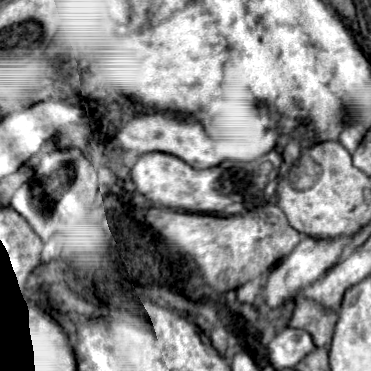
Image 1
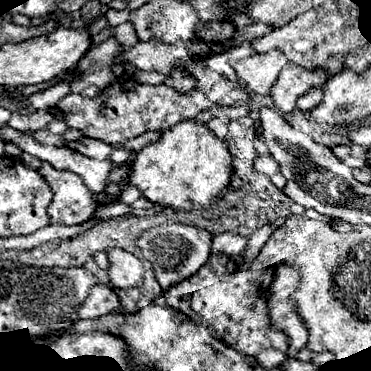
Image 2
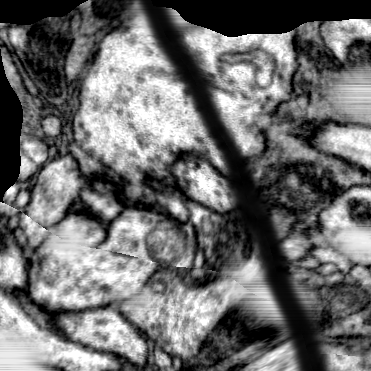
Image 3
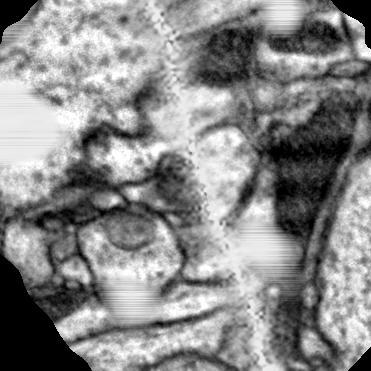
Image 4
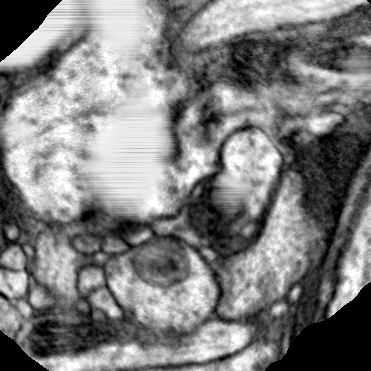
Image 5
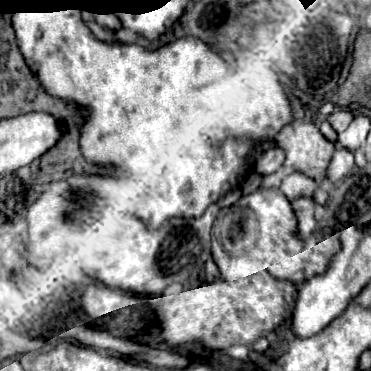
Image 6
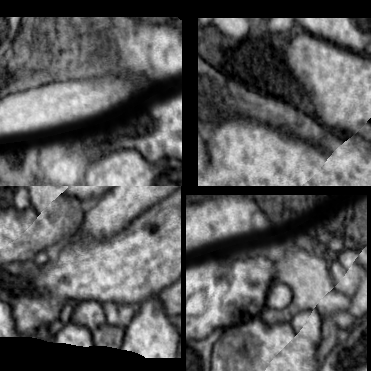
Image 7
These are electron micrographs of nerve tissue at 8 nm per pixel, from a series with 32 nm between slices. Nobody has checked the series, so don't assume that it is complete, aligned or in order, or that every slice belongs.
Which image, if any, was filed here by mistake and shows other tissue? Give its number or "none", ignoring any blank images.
2

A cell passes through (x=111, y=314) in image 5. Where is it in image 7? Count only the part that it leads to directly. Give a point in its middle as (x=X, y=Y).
(x=330, y=328)

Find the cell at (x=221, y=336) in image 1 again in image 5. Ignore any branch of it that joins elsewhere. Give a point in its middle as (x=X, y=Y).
(x=325, y=286)

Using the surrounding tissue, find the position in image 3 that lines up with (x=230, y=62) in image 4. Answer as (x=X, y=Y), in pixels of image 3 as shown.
(x=304, y=195)

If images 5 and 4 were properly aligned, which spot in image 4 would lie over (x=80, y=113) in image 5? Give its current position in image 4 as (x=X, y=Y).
(x=48, y=86)

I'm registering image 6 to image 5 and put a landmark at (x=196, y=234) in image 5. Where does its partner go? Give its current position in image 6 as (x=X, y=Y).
(x=202, y=243)

